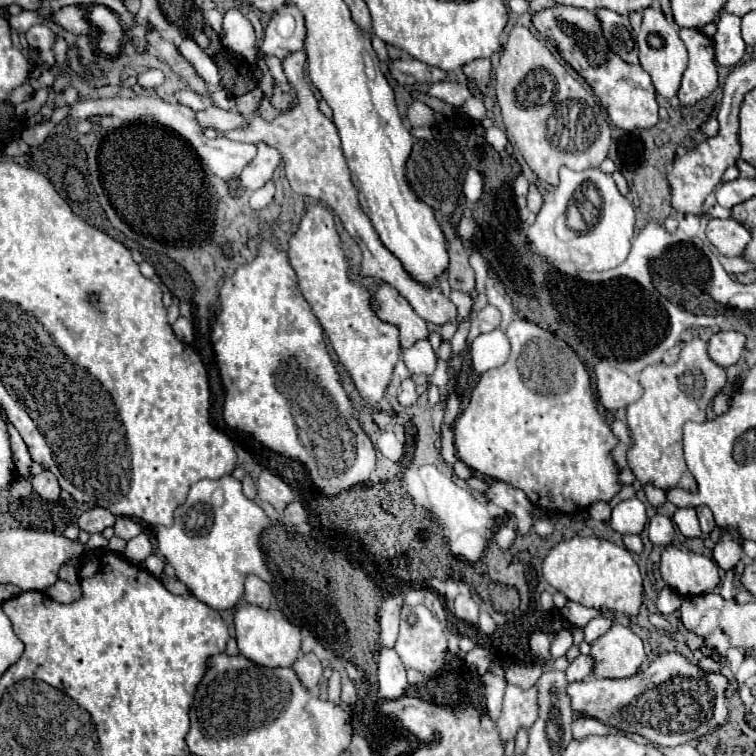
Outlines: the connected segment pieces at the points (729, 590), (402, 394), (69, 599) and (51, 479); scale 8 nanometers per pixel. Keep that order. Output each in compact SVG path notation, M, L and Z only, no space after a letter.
M731 567L725 575L725 581L721 583L721 595L731 599L733 597L733 591L735 591L735 567Z
M405 379L401 383L401 387L397 389L397 401L403 405L403 407L411 407L417 403L417 393L415 393L415 383L413 379Z
M57 579L55 585L51 585L47 589L47 597L53 601L59 601L59 603L73 603L75 599L81 597L81 587L77 583L73 585L73 583Z
M43 471L39 475L35 475L31 479L31 485L33 485L33 491L45 499L45 501L57 501L59 499L59 493L61 493L61 487L57 483L57 477L51 473L51 471Z

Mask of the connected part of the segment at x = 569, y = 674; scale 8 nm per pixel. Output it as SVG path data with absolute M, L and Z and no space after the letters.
M579 655L567 669L565 669L565 677L569 683L573 681L581 681L585 675L591 673L591 657L589 655Z

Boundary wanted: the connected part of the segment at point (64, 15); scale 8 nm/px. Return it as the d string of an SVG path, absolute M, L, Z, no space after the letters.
M77 5L63 7L63 9L57 11L51 19L53 19L55 25L63 27L65 31L69 31L69 33L73 33L73 35L87 35L87 33L93 31L91 25L89 25L89 21L85 19L83 9L77 7Z

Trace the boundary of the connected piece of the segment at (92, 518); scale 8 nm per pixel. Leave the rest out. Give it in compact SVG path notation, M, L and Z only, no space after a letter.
M93 507L89 511L85 511L81 517L79 517L79 527L87 533L101 533L105 527L111 527L115 523L115 517L103 509L103 507Z

